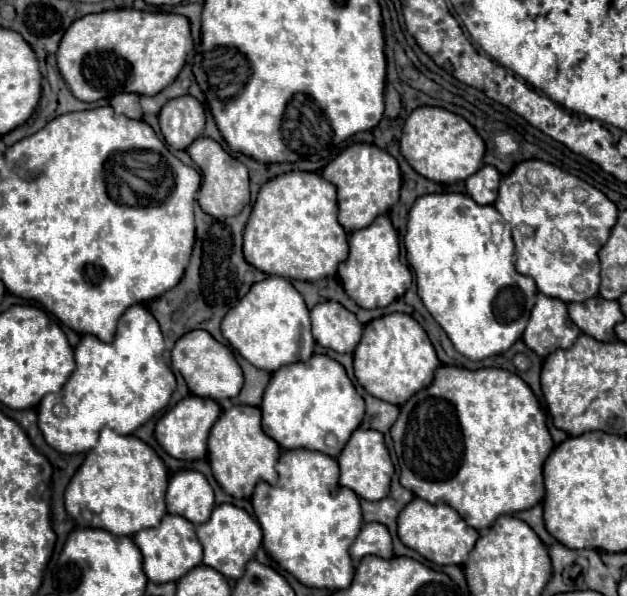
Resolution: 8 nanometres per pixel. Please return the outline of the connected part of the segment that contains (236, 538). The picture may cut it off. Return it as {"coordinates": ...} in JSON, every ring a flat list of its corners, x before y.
{"coordinates":[[228,503,214,507,210,521,198,525,196,533,204,547,204,565,220,571,226,579,240,579,240,575,244,575,246,563,254,557,256,549,262,545,260,525,244,509]]}

